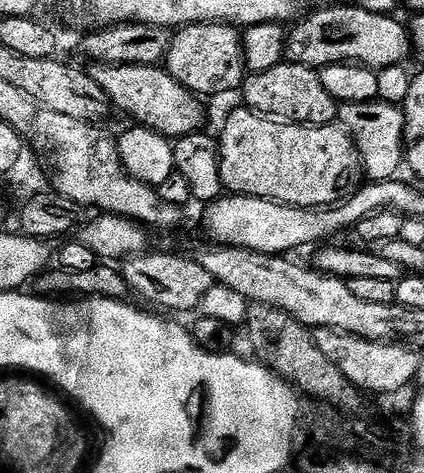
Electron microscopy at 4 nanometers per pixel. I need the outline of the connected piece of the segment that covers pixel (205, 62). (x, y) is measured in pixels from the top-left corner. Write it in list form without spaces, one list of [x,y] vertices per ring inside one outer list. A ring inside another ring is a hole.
[[[189,24],[173,35],[166,57],[166,71],[184,88],[195,92],[197,97],[216,96],[219,92],[232,92],[241,87],[246,79],[244,66],[244,41],[241,33],[231,24]]]

